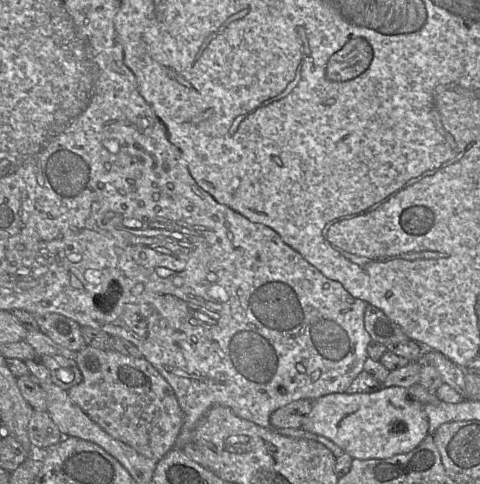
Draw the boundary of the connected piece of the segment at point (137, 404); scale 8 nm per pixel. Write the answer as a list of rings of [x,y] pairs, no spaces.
[[[86,345],[75,361],[82,381],[67,391],[69,397],[110,436],[155,462],[176,447],[184,414],[172,387],[147,360]]]

